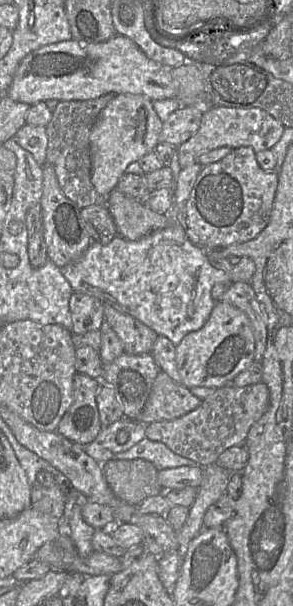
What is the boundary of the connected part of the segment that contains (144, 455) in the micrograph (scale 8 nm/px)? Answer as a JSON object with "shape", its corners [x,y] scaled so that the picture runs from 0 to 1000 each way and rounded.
{"shape":[[[488,723],[433,744],[389,751],[389,757],[491,757],[515,762],[539,777],[614,769],[679,769],[666,761],[594,748],[560,731]]]}

